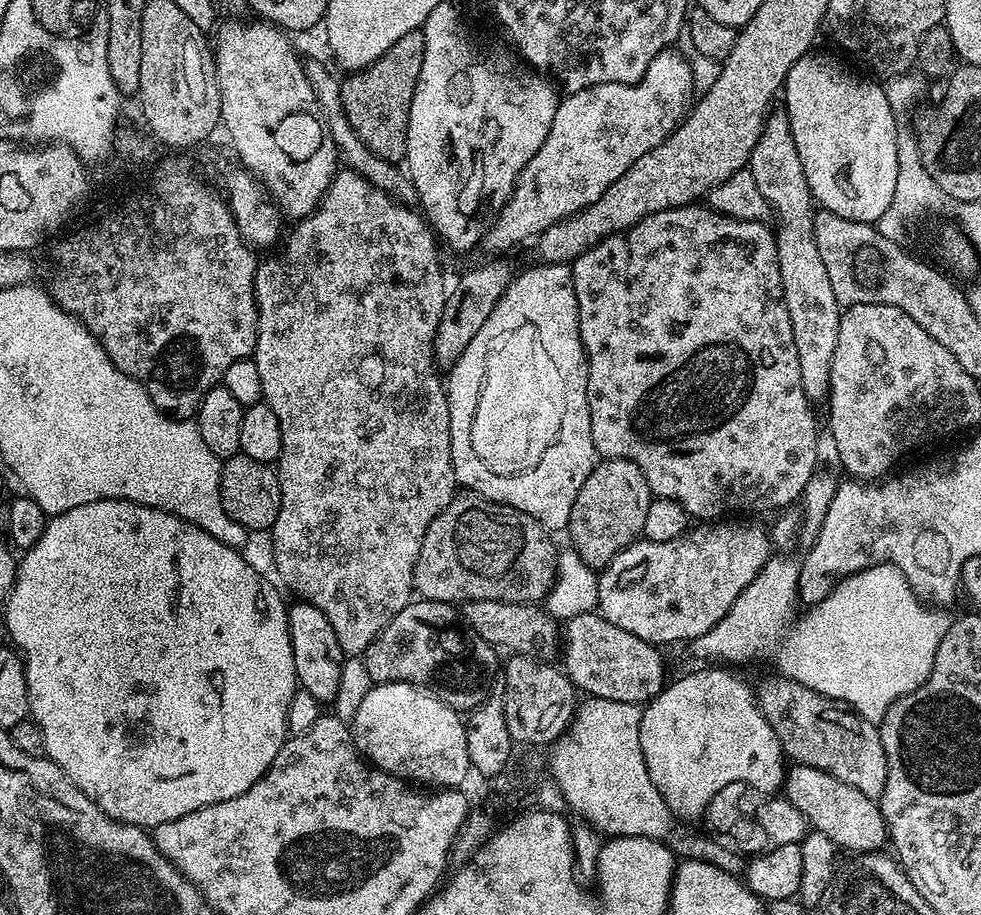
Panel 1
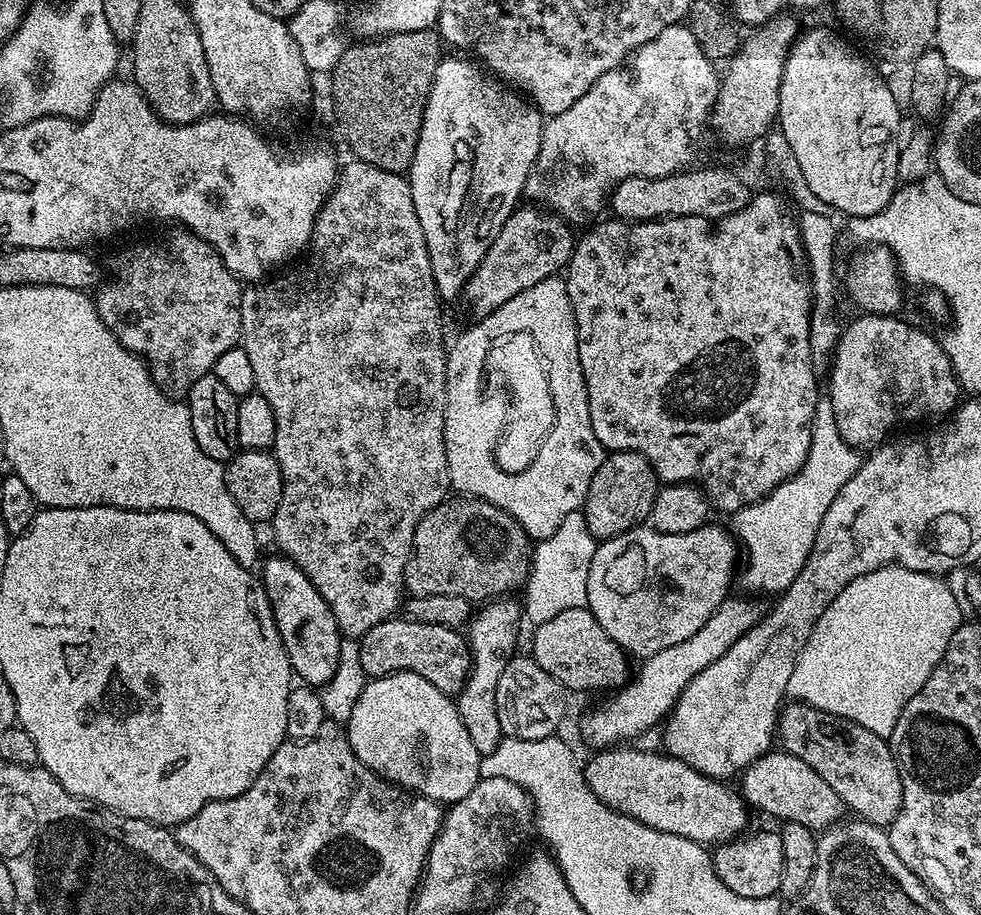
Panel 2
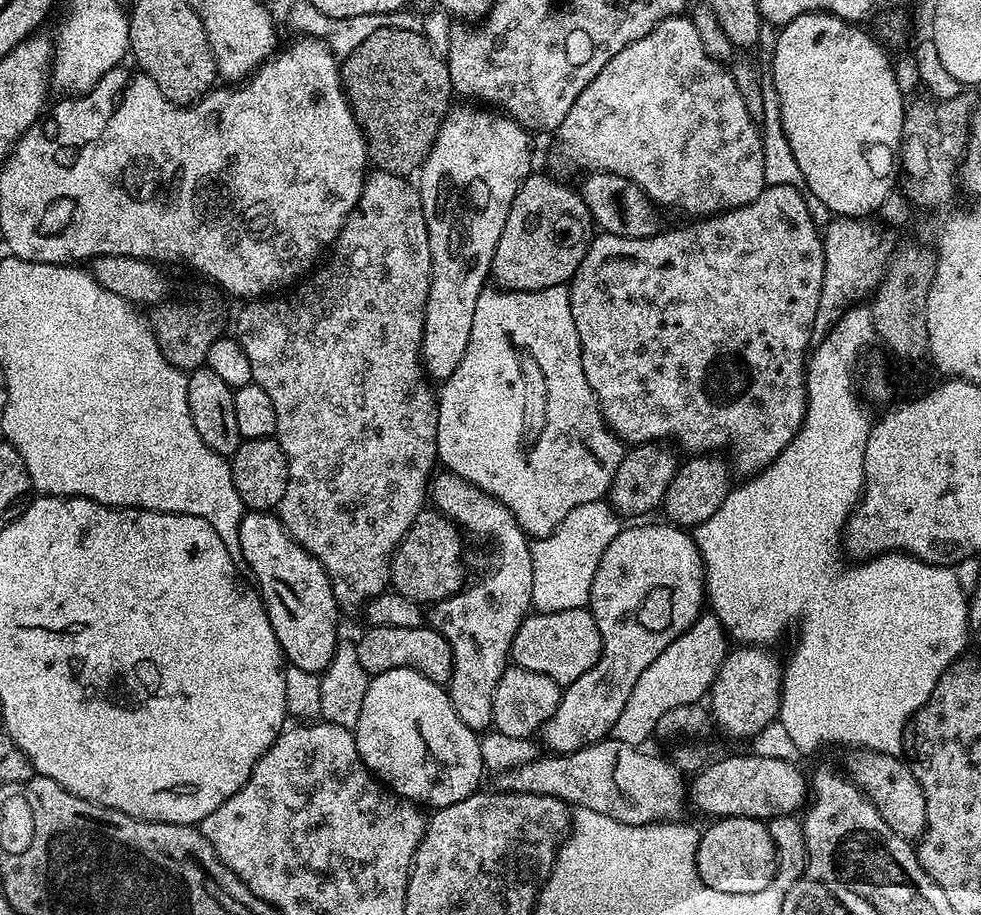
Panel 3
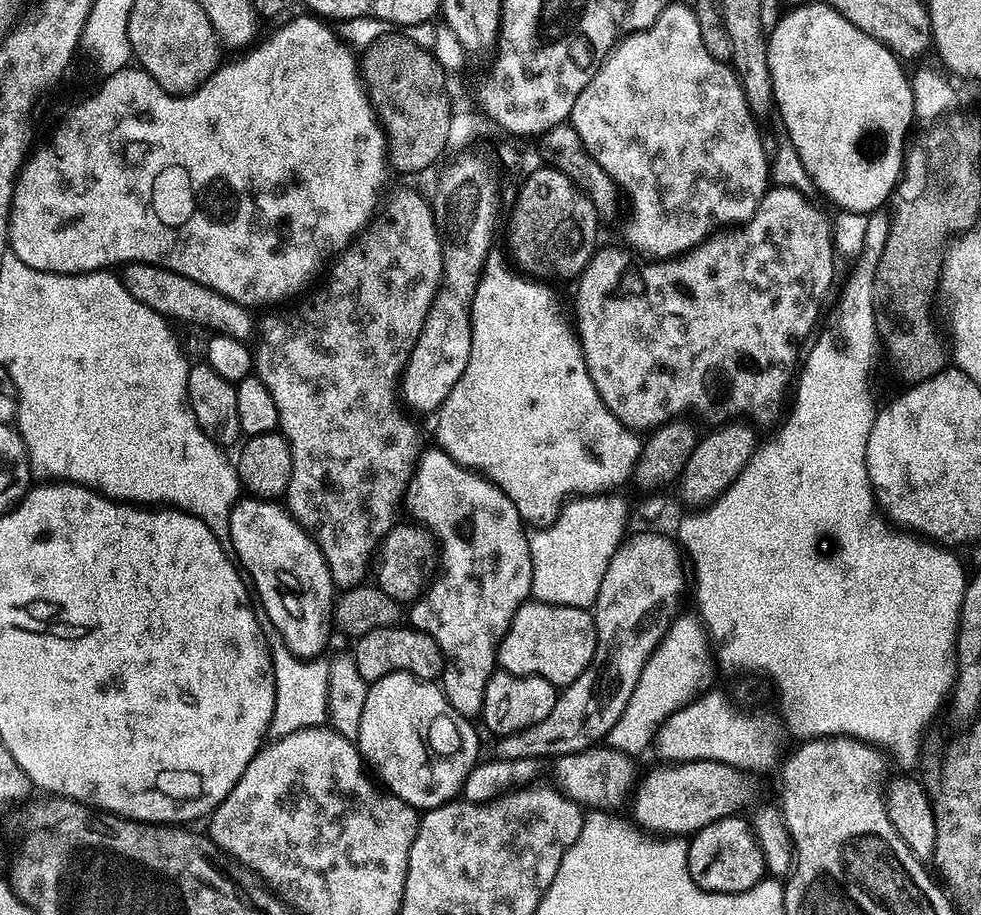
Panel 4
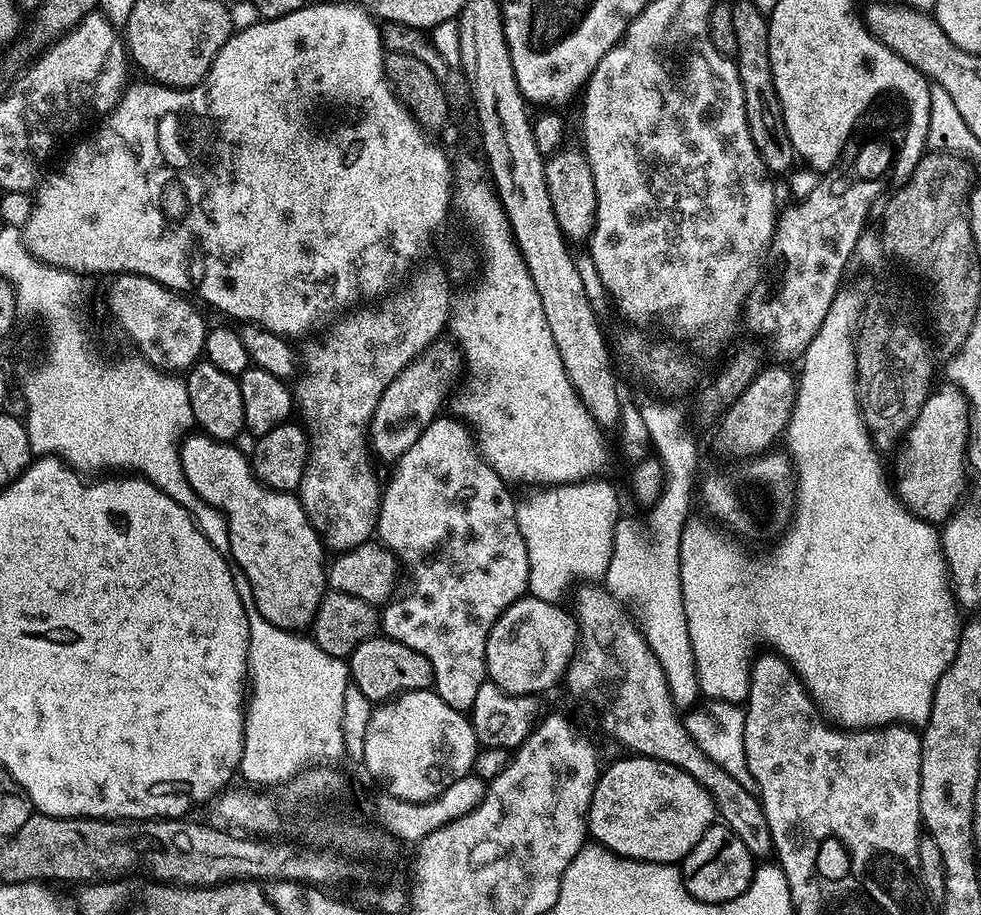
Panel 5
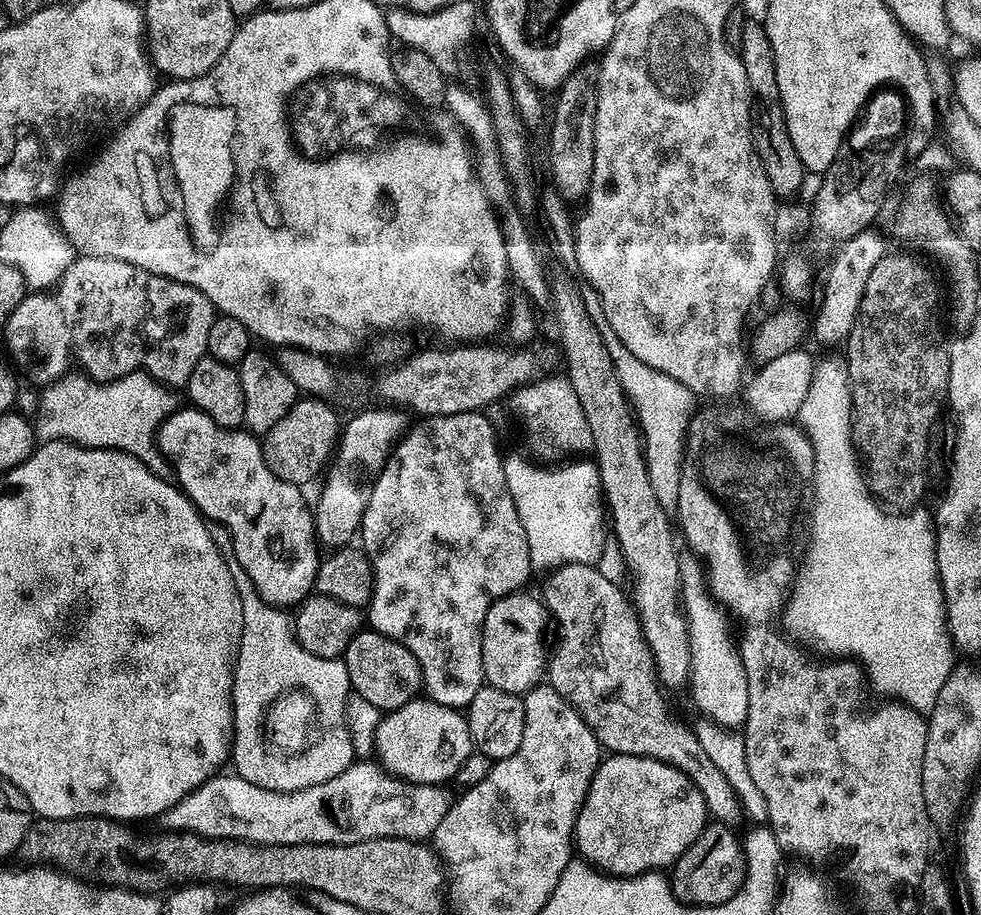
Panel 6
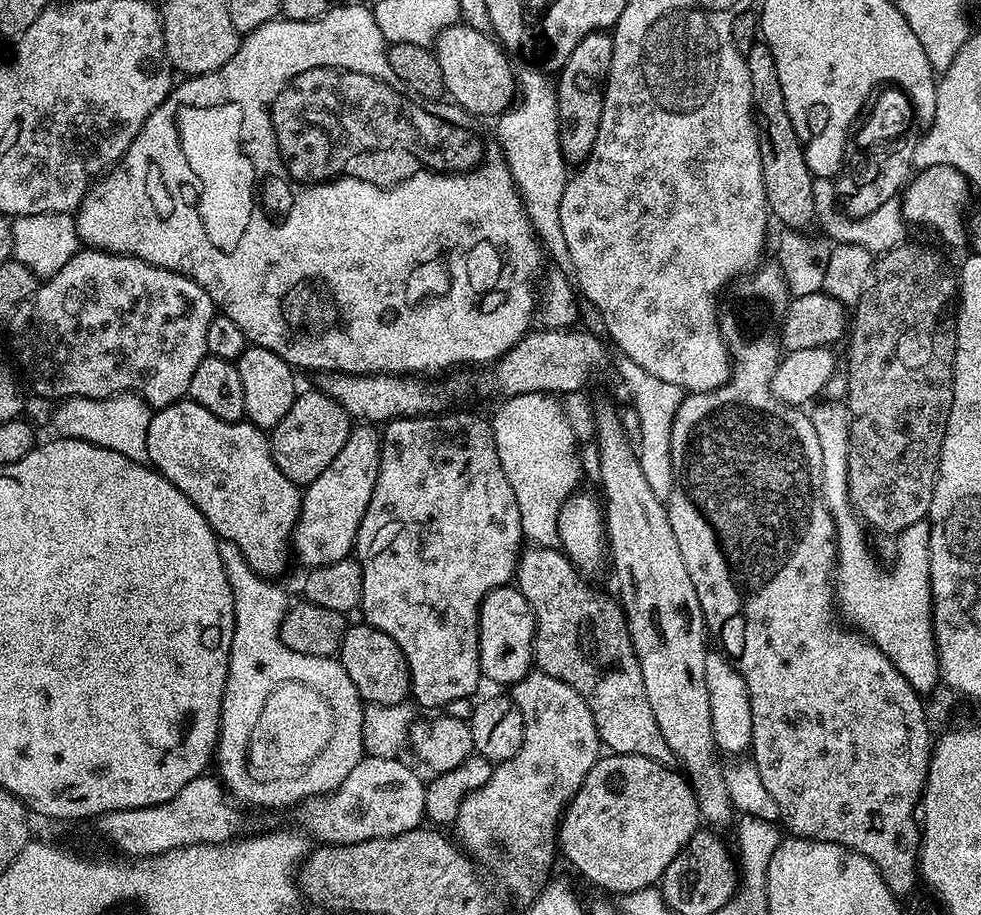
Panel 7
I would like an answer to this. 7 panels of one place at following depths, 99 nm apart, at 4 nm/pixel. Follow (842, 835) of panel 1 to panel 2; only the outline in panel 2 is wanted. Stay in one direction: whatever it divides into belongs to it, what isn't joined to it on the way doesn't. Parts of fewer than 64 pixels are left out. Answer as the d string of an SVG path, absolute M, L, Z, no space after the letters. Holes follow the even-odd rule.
M769 750L758 757L749 768L744 769L738 783L738 792L746 805L753 809L756 807L779 822L811 828L816 834L831 828L846 812L838 794L834 794L834 786L830 786L818 770L810 770L802 758L783 750Z

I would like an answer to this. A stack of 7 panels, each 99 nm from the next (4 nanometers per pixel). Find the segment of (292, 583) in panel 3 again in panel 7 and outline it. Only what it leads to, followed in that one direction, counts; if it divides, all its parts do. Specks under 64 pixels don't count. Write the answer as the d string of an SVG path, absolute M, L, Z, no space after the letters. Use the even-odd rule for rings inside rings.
M185 398L153 411L146 446L151 467L190 498L220 540L232 540L234 546L242 550L248 565L261 576L280 578L276 576L282 575L288 564L292 531L300 517L302 492L290 482L290 478L286 478L286 474L282 474L282 470L278 470L265 429L244 420L226 422L222 418L214 418L210 410L198 406L191 398Z

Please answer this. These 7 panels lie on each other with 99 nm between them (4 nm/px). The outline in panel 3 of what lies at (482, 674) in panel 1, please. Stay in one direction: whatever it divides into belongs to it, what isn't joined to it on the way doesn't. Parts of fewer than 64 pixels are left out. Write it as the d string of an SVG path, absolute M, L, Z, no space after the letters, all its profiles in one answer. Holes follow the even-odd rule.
M406 626L369 627L368 633L361 640L355 641L358 659L364 671L369 674L394 670L395 668L409 668L421 672L430 682L444 686L452 678L452 651L450 642L441 632L435 632L430 626L407 628Z

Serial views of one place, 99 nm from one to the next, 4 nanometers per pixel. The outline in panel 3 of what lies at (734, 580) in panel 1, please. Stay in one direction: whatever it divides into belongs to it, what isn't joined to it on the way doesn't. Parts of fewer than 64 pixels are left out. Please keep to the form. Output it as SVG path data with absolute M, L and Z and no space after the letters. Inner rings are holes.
M648 522L637 523L640 524L637 528L621 527L614 542L606 546L602 562L598 562L588 608L598 626L602 650L593 668L563 689L558 710L544 724L542 737L549 753L570 753L605 739L625 709L626 701L634 691L634 682L642 678L642 670L646 670L646 666L650 666L650 662L654 662L654 658L658 658L658 654L662 654L662 650L666 650L666 646L670 646L670 642L681 636L705 611L704 563L695 539L685 529L668 522L644 523Z

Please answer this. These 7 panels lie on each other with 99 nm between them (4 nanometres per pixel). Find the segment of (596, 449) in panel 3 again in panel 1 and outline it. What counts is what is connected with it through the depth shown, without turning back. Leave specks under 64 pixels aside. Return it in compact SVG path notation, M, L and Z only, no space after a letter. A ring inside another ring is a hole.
M540 264L529 272L513 275L510 286L502 298L498 298L498 306L490 310L490 318L482 325L482 330L474 334L474 342L462 350L462 358L454 362L452 368L446 372L446 391L448 393L448 405L450 406L450 458L454 462L454 478L461 489L478 494L490 502L498 502L510 506L514 510L522 510L522 514L530 514L541 526L549 530L567 529L570 522L570 510L574 506L574 498L578 498L578 490L582 490L586 478L596 469L598 457L594 446L594 434L590 434L590 402L588 401L588 356L584 353L584 343L580 337L580 323L578 322L578 302L574 294L574 282L572 281L572 270L566 264ZM518 324L527 329L530 324L536 324L540 332L544 332L543 343L552 353L552 357L558 362L559 372L563 376L566 387L566 398L568 399L568 413L564 419L564 432L560 432L560 444L548 452L544 457L544 463L536 469L532 475L521 479L494 478L483 464L479 464L477 455L474 454L474 445L470 442L469 435L471 424L474 422L474 402L477 399L478 362L482 350L485 349L484 342L499 333L505 333L505 329L511 329Z

